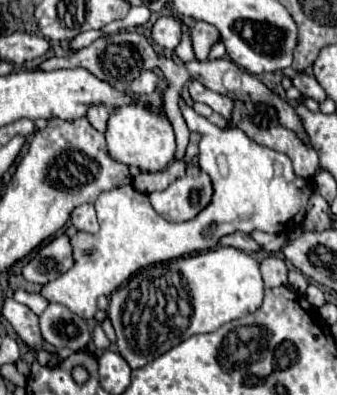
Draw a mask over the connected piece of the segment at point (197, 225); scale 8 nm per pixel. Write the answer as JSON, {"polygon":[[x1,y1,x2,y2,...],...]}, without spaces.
{"polygon":[[180,99,180,111,188,129,200,133,198,163,200,169,210,175,214,187,210,205,190,221,168,223,152,209,148,195,136,191,132,185,102,193,96,201,100,231,96,235,76,233,70,237,74,265,42,287,40,295,48,303,62,303,78,317,92,319,96,313,96,299,100,295,110,297,110,293,126,283,132,273,146,265,214,249,224,235,234,231,252,233,254,229,260,229,266,233,284,233,304,221,312,187,296,177,292,163,284,153,258,145,240,129,220,129,212,125,188,107,184,99]]}

